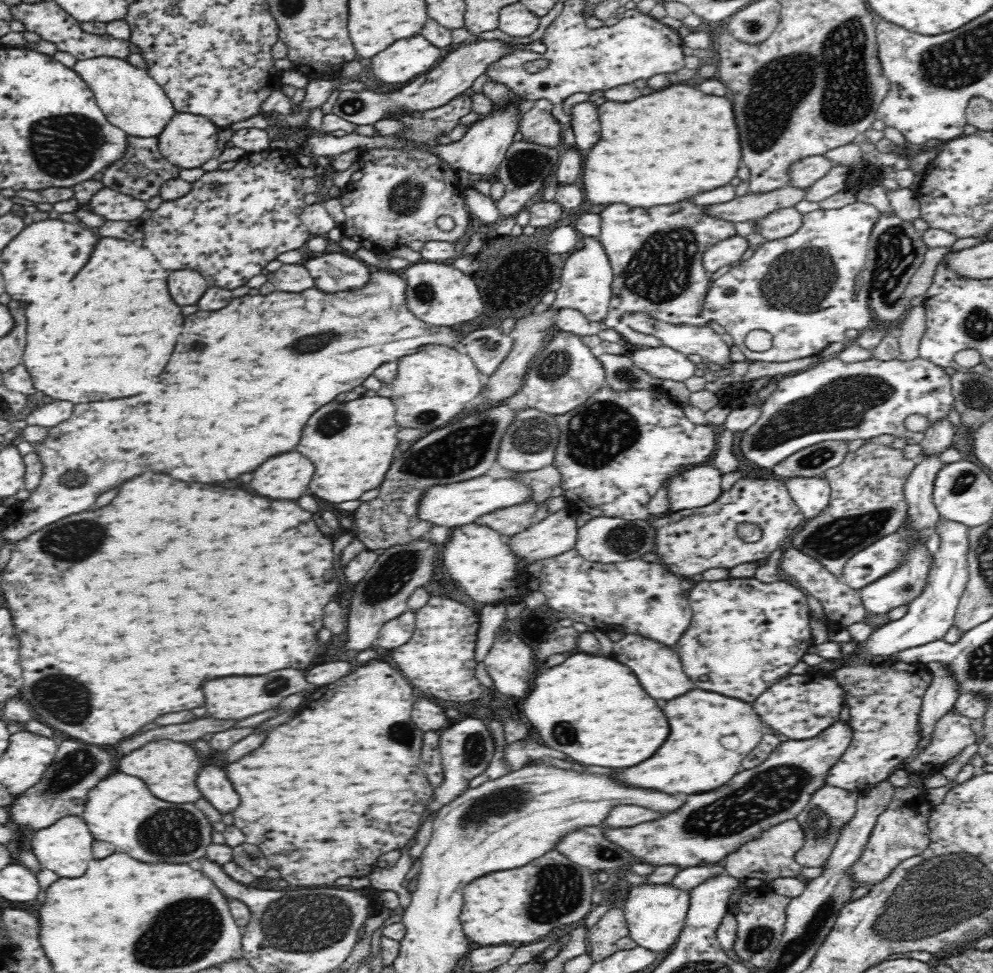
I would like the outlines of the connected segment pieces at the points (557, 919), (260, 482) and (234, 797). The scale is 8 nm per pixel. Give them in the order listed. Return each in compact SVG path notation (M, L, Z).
M552 850L545 856L529 862L526 866L498 870L498 872L485 874L474 879L464 887L462 892L464 904L460 922L464 934L475 946L504 945L504 942L528 944L542 939L557 929L567 927L573 922L578 923L593 910L592 891L594 884L592 883L592 873L593 871L590 869L566 859L558 850Z
M288 452L270 458L258 470L252 472L250 488L260 496L278 500L296 500L308 494L308 484L312 480L314 466L300 452Z
M214 762L198 774L198 791L221 814L233 812L240 804L240 796L232 788L232 782L226 776L226 770L222 764Z

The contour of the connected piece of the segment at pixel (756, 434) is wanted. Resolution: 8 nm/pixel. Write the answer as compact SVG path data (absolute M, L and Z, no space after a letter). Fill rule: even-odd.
M833 356L830 360L822 360L820 363L810 366L805 372L798 372L796 374L790 374L783 376L777 382L777 389L760 404L760 418L750 427L744 431L744 436L740 440L740 452L746 460L750 460L752 464L760 466L760 468L772 468L779 462L782 462L785 458L788 458L791 454L824 441L842 441L849 443L851 440L868 440L871 438L877 438L883 434L891 434L898 438L905 438L908 445L919 445L922 439L925 437L925 432L938 421L948 419L948 415L952 410L955 410L955 398L953 395L951 376L949 376L942 367L934 365L929 360L926 360L920 356L912 358L912 360L900 360L898 359L874 359L870 358L864 361L852 362L852 364L846 364L846 362L839 359L837 356ZM912 414L920 414L920 416L928 419L928 428L924 432L912 432L908 430L905 425L905 420Z

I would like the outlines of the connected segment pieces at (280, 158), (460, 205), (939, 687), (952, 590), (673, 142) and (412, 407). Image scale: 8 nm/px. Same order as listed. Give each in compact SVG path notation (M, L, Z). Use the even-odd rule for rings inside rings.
M272 149L260 151L259 153L246 154L246 157L238 160L237 165L231 169L216 169L206 171L200 179L191 183L191 189L188 194L182 195L172 201L162 201L156 210L152 211L152 216L143 222L144 246L158 258L164 270L194 270L198 271L208 281L208 286L218 287L226 290L236 290L235 288L246 285L253 277L261 274L270 262L277 260L280 254L290 250L299 250L304 244L307 245L313 234L306 229L301 219L301 212L306 206L304 197L307 192L303 187L303 176L300 171L302 168L297 164L296 158L285 149Z
M472 92L459 94L438 108L430 110L414 110L406 113L390 113L384 118L394 119L401 122L404 128L400 132L392 134L402 146L374 147L368 150L360 149L357 162L363 172L362 178L357 181L350 181L336 199L339 207L343 209L345 221L342 224L343 235L360 244L360 248L375 254L392 251L397 247L404 247L409 242L431 241L457 242L466 233L466 225L469 222L470 210L464 204L465 187L462 185L463 175L454 167L450 166L441 156L433 150L442 145L439 143L441 136L449 136L456 128L462 116L466 116L473 110ZM440 216L453 218L454 227L452 230L441 230L436 225Z
M929 662L926 665L931 680L923 696L922 714L920 714L922 740L916 752L930 743L936 722L942 715L955 708L954 704L962 694L959 682L945 662Z
M940 519L937 524L937 534L940 534L939 551L933 554L933 564L923 593L908 605L908 612L900 620L888 621L876 626L872 634L856 644L856 649L847 657L844 656L844 666L860 667L875 664L875 658L890 658L894 653L913 649L934 641L942 640L945 634L954 626L957 606L968 580L967 550L969 548L970 528L954 521Z
M670 86L632 102L604 102L600 114L600 140L584 154L584 192L592 204L622 202L640 208L674 204L696 194L720 188L736 178L740 168L740 134L732 102L702 94L690 86Z
M438 344L421 346L414 354L399 358L396 362L397 376L390 384L392 402L396 406L396 422L402 428L418 428L424 432L444 427L483 388L480 372L472 362L460 350Z

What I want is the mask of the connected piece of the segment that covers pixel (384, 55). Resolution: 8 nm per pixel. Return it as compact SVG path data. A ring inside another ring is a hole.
M424 35L402 38L378 52L370 60L372 72L382 82L404 84L427 73L440 60L440 49Z

